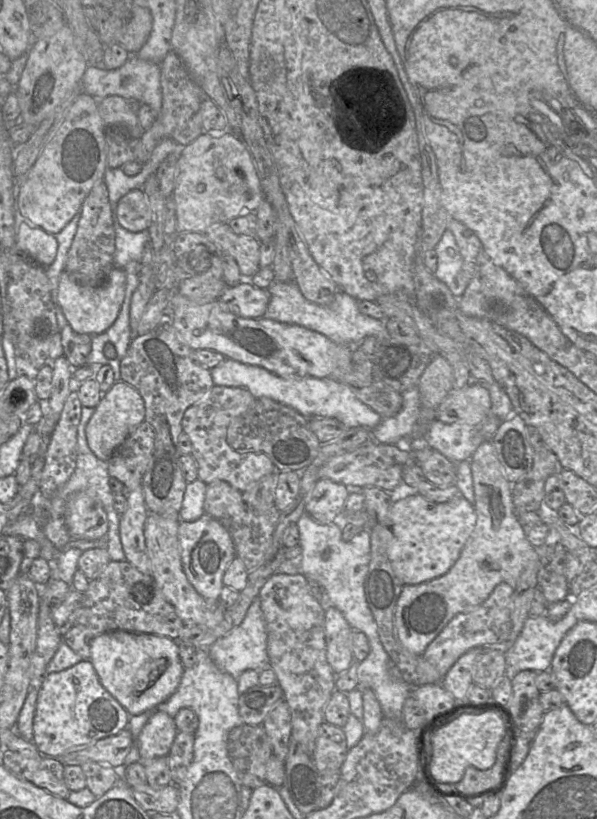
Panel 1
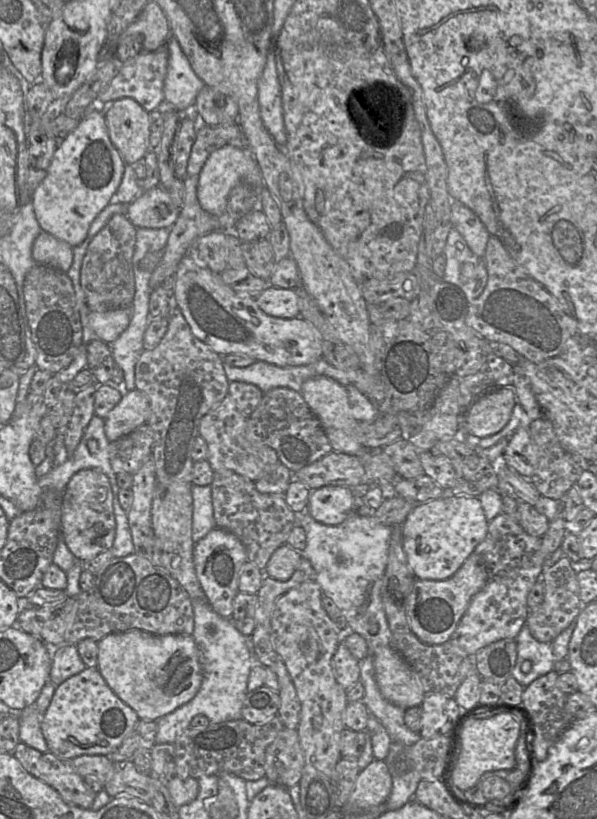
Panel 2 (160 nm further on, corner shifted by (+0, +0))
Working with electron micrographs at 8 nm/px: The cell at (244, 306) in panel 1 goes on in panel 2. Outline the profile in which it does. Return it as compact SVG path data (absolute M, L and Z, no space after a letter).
M269 286L259 293L255 299L258 306L267 315L285 319L300 316L295 289Z

